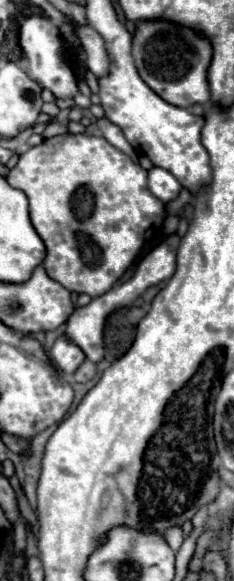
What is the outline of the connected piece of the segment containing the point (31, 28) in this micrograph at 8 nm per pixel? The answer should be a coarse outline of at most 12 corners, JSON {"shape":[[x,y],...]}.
{"shape":[[44,16],[20,24],[28,76],[56,98],[78,84],[58,28]]}

